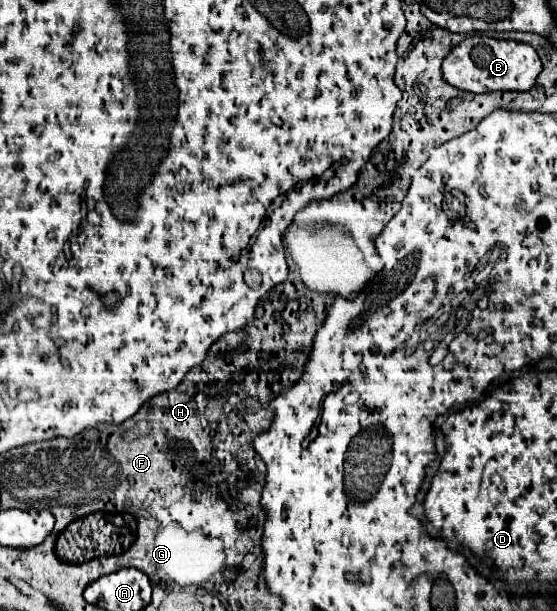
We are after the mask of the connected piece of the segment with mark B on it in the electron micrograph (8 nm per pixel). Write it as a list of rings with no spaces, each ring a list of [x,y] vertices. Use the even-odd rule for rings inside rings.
[[[467,37],[443,61],[443,79],[463,91],[529,91],[541,73],[541,59],[537,51],[519,41],[499,41],[491,37]]]

